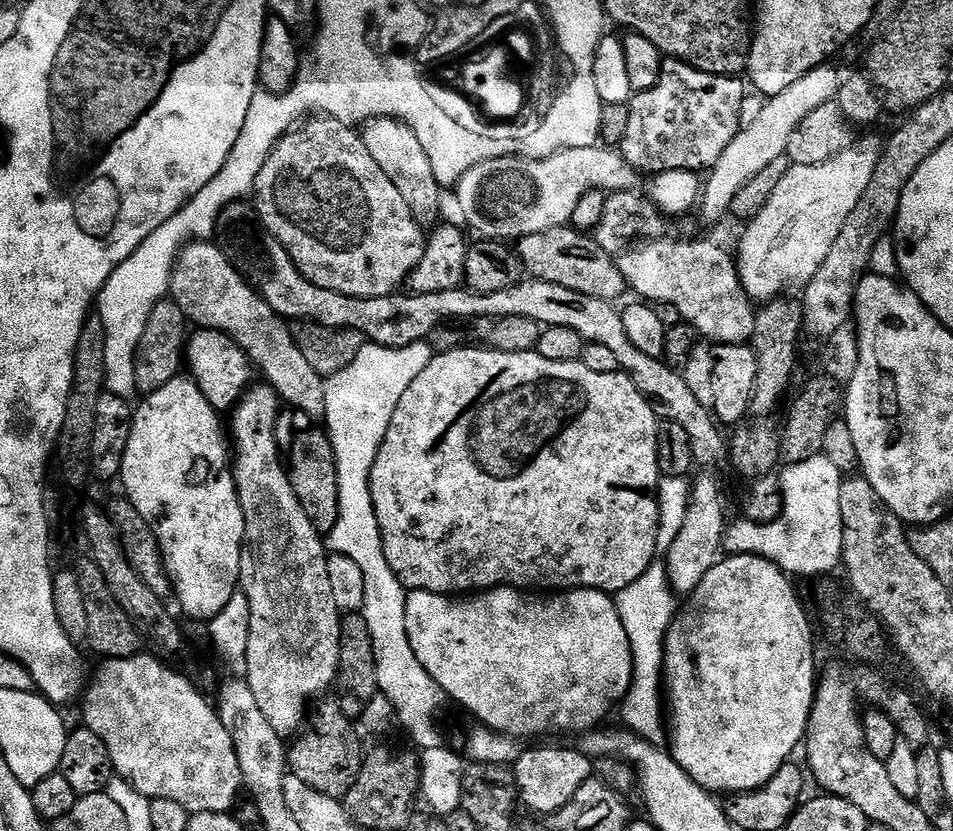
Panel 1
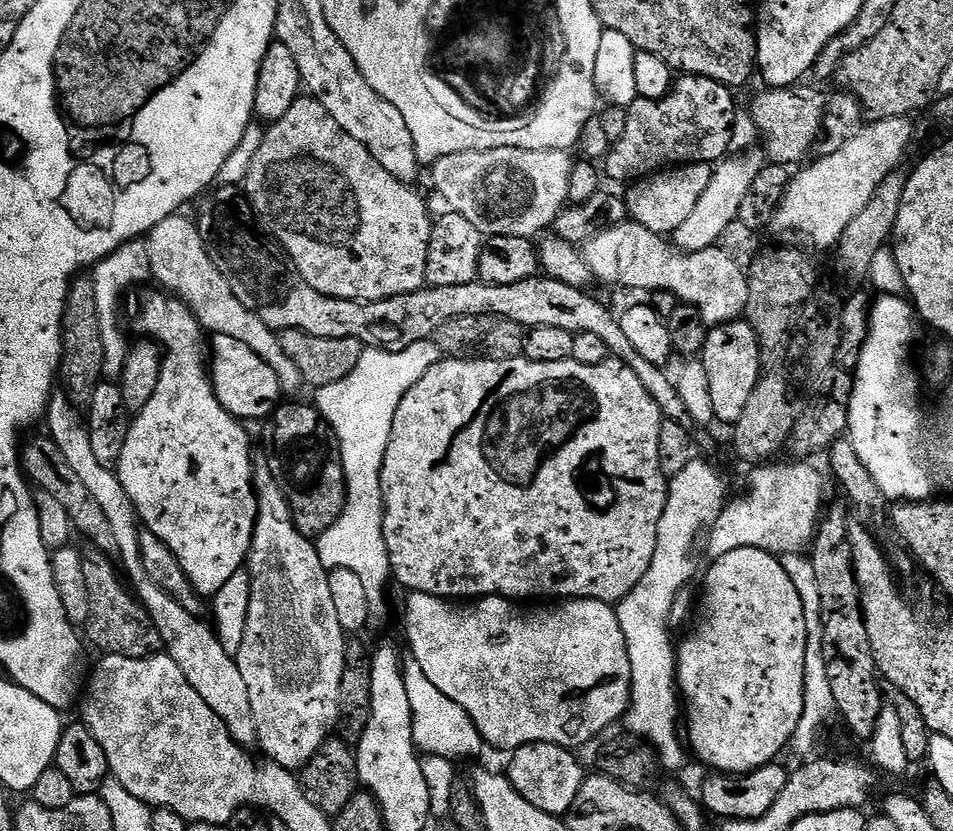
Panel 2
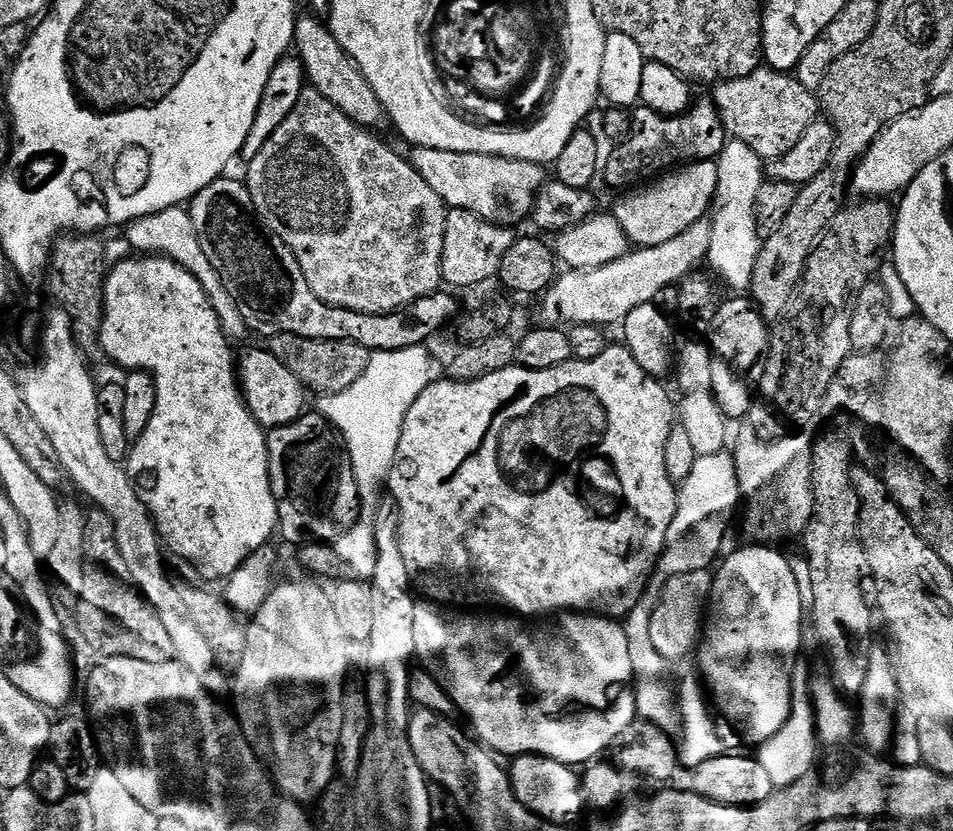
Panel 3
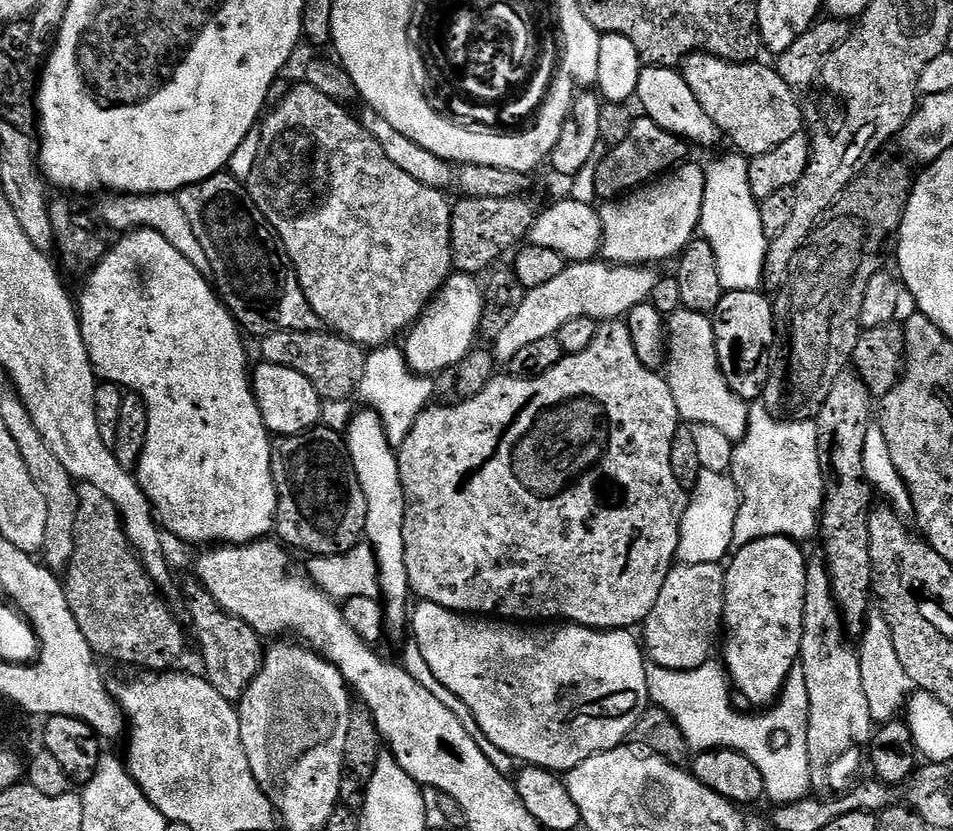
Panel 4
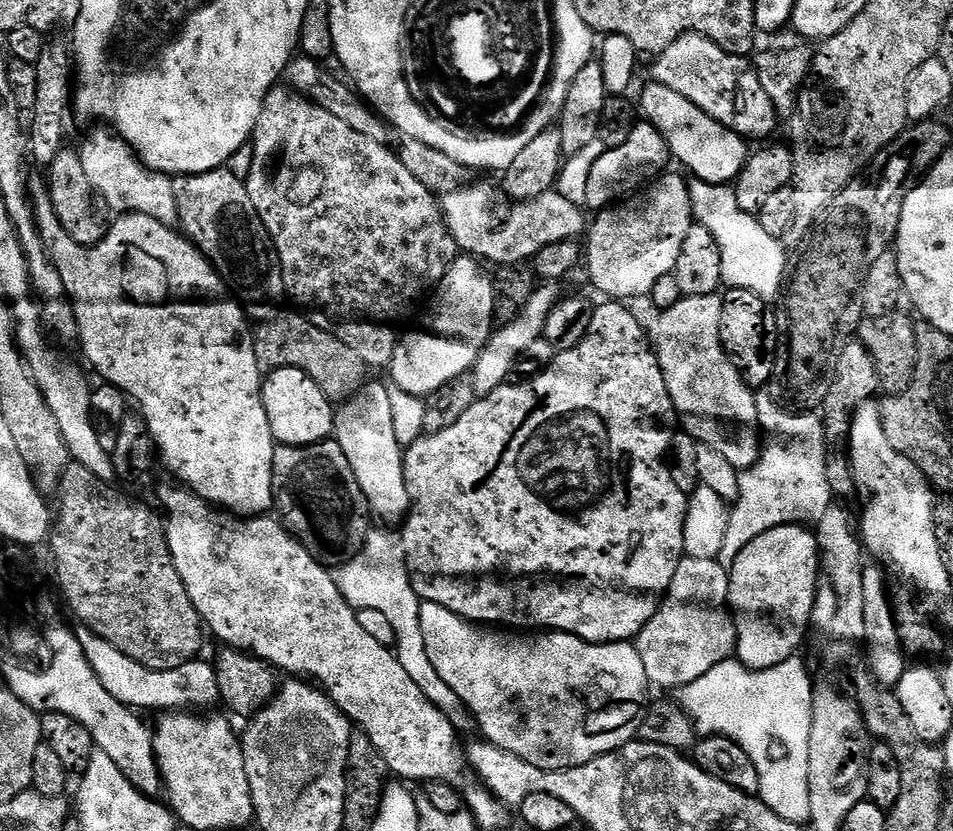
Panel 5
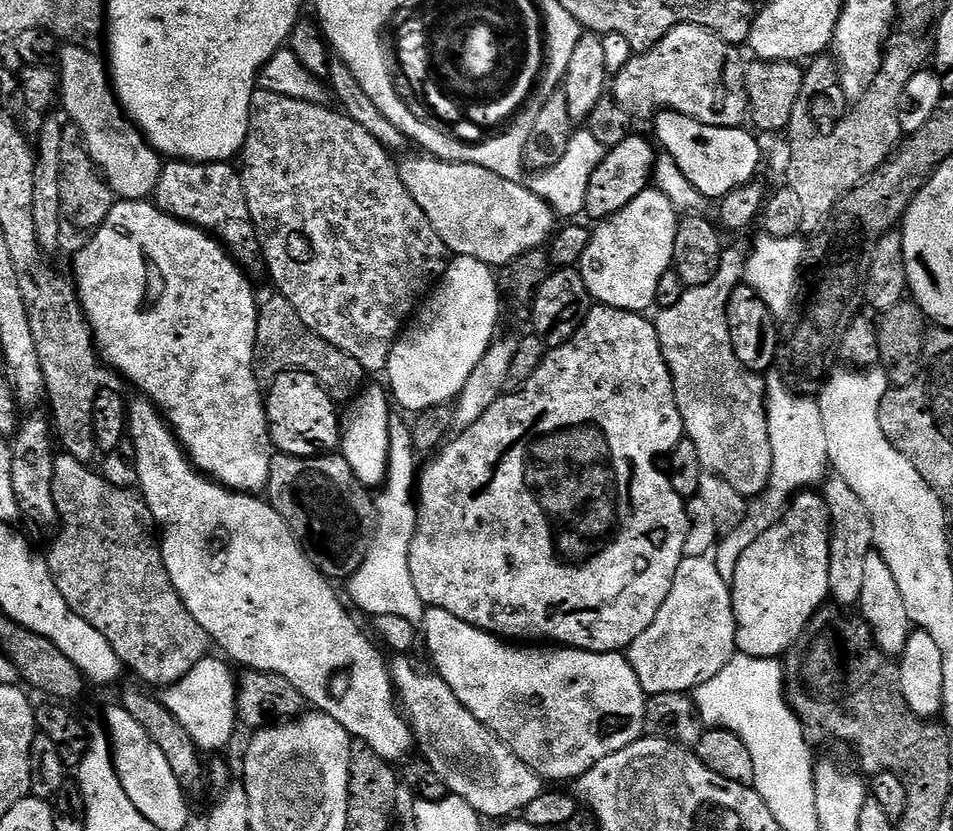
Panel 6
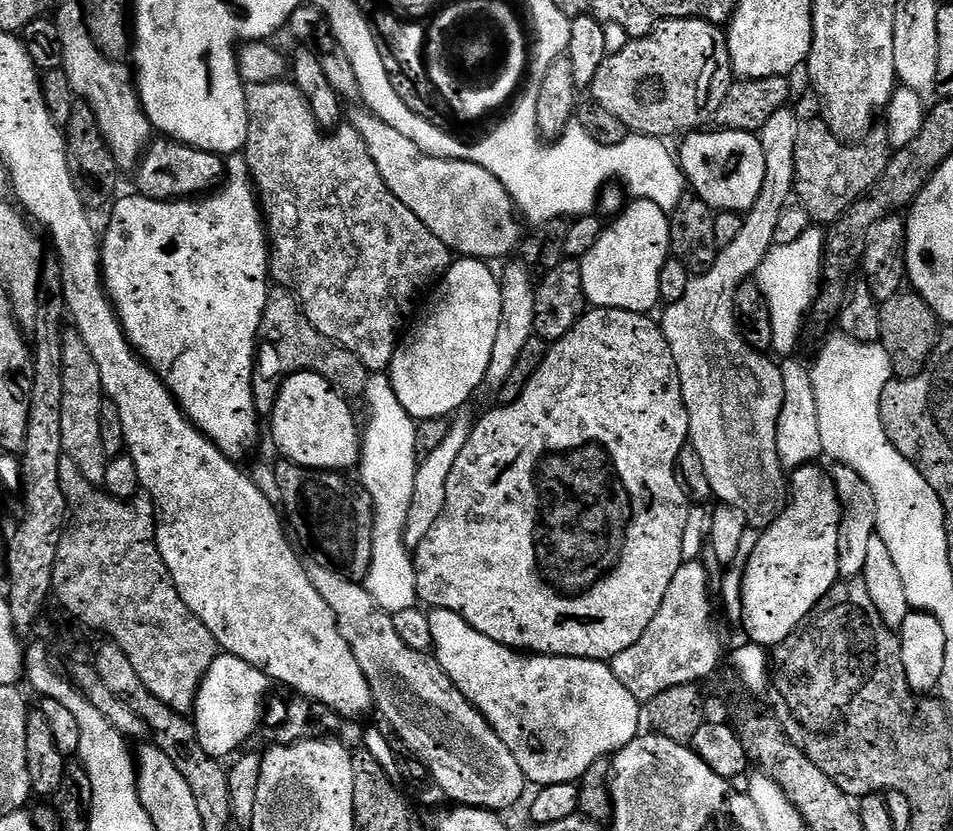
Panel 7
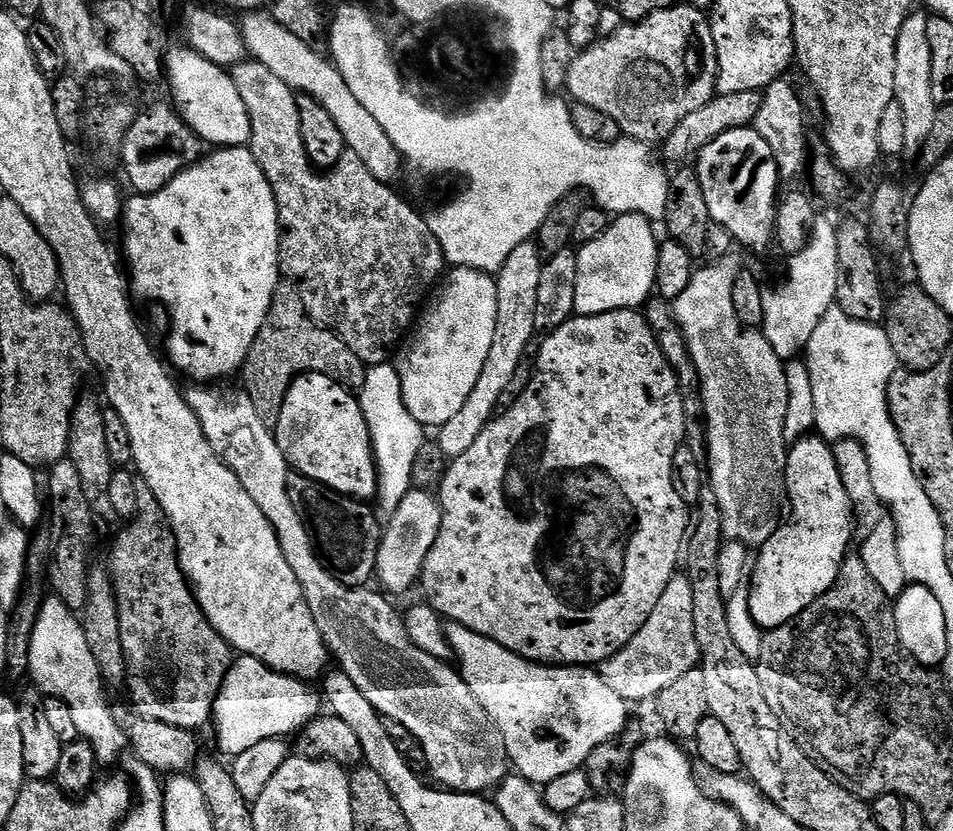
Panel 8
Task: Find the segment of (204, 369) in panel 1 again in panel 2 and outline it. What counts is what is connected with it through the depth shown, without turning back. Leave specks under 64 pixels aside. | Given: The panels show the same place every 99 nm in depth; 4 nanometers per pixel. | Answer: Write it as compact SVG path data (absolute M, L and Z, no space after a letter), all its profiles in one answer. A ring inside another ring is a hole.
M215 334L210 340L210 375L212 389L231 416L241 422L264 420L282 399L280 379L267 362L262 362L246 342L238 342L226 334Z

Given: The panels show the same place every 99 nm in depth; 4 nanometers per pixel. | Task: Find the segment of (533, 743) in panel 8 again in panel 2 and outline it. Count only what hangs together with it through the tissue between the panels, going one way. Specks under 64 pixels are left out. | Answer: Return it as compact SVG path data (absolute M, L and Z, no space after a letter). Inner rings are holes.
M411 593L407 597L408 605L404 612L408 617L404 620L404 628L408 631L408 644L412 647L411 659L422 666L422 674L446 694L446 698L454 698L470 718L474 718L474 726L482 734L485 745L496 748L508 748L515 750L526 746L530 742L550 742L563 748L580 750L583 744L588 744L599 732L604 732L616 719L627 713L632 702L632 675L630 674L630 654L626 650L626 638L622 634L622 626L618 626L618 618L613 605L603 604L597 600L578 600L575 598L565 599L563 602L552 602L549 608L532 608L527 612L527 607L513 602L502 596L485 596L475 602L453 602L448 598Z

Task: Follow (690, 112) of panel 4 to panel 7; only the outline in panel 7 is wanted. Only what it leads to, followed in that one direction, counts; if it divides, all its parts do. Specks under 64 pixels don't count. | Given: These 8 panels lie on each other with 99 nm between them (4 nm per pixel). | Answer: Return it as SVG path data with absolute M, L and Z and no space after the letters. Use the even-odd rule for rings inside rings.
M693 130L679 141L681 144L680 152L678 148L678 163L685 181L690 185L691 191L716 212L747 214L754 206L754 202L758 202L758 194L762 194L762 182L766 182L766 154L762 150L759 135L754 132L727 130L704 131L708 130Z

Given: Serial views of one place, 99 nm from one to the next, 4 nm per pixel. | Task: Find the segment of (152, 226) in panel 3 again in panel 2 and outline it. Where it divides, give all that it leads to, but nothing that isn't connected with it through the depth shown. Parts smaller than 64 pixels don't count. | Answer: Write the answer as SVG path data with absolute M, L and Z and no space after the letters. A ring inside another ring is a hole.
M177 214L158 222L146 237L150 266L152 267L151 279L157 280L161 289L175 294L194 314L201 328L208 334L226 334L238 342L246 342L262 362L274 369L280 379L281 393L296 392L305 387L302 374L294 362L290 362L286 350L282 350L282 342L277 329L266 326L256 312L246 310L238 298L234 298L234 290L230 290L230 282L222 278L218 266L210 258L206 246L202 242L197 221L187 220L184 214Z

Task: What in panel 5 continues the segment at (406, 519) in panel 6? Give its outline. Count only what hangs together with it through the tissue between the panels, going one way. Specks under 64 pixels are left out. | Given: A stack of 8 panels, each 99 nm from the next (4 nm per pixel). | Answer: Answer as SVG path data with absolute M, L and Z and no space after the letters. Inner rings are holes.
M380 526L369 531L364 548L350 562L335 569L336 585L346 598L346 602L354 609L378 610L388 621L394 625L396 635L395 653L398 662L402 662L402 670L410 674L410 678L446 714L446 718L461 734L477 731L476 719L472 711L464 705L462 698L438 678L438 670L430 662L430 654L426 654L426 638L422 638L422 618L420 617L421 599L412 589L412 583L408 577L408 567L404 561L404 546L399 535L396 536L387 527Z

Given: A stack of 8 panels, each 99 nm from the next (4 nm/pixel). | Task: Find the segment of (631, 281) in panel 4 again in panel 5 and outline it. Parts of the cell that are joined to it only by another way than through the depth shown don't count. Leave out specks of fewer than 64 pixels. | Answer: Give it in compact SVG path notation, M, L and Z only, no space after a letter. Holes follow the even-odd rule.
M541 283L530 298L530 302L526 302L522 314L518 314L518 318L514 318L514 322L499 325L492 335L488 337L488 341L480 349L479 354L476 356L476 362L470 369L470 379L477 397L488 396L494 390L501 388L503 384L509 383L516 364L519 362L520 357L524 355L525 350L535 340L543 337L546 318L554 305L562 299L562 292L559 292L556 288L559 287L555 283Z

